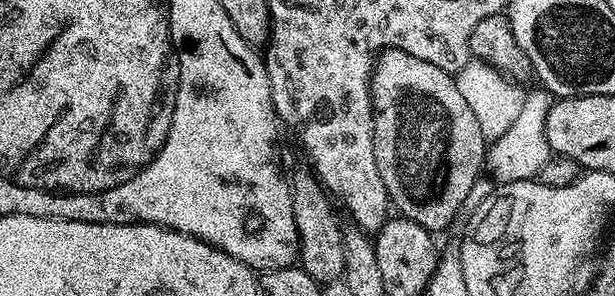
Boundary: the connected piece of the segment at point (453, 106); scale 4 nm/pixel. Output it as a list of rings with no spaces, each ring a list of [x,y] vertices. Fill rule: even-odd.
[[[383,50],[376,55],[373,63],[373,72],[369,76],[369,98],[373,101],[373,151],[375,164],[379,168],[379,176],[389,193],[390,203],[395,207],[396,213],[403,218],[410,218],[424,230],[438,232],[437,230],[450,229],[453,226],[453,217],[456,216],[459,206],[467,199],[467,192],[477,178],[482,177],[487,153],[487,140],[483,132],[479,132],[479,120],[475,120],[475,112],[463,100],[457,87],[456,77],[450,71],[435,68],[435,64],[427,64],[427,60],[419,60],[419,56],[411,56],[402,50]]]

